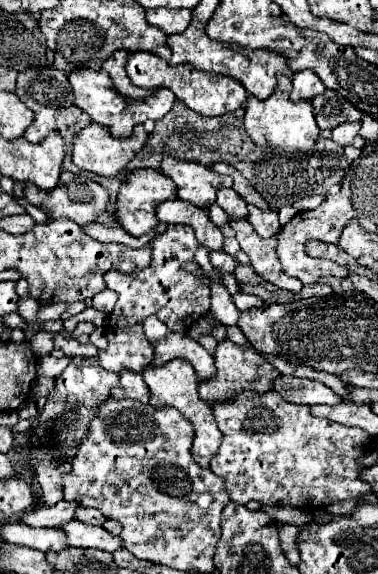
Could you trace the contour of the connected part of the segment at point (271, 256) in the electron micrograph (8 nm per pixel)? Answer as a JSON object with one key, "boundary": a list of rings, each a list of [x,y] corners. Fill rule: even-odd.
{"boundary":[[[246,218],[244,220],[232,220],[230,226],[236,232],[236,240],[240,242],[240,248],[248,254],[248,258],[252,262],[252,268],[266,282],[272,282],[274,286],[286,288],[290,292],[300,292],[302,282],[298,278],[292,278],[292,276],[282,272],[280,260],[276,256],[276,238],[278,236],[272,236],[268,240],[260,238]]]}

